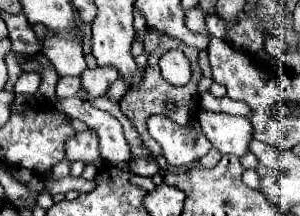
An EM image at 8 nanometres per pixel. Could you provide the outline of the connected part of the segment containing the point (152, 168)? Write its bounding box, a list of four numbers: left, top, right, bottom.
[132,158,160,178]

